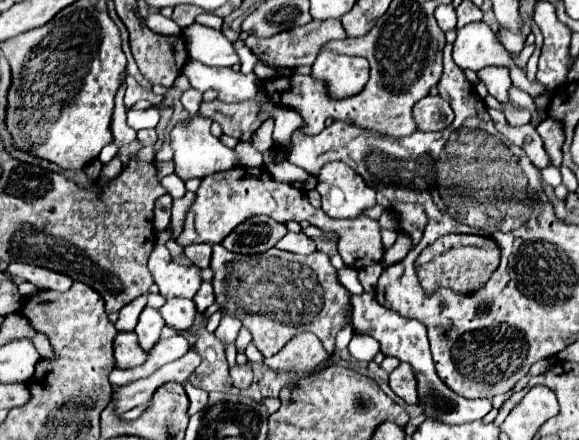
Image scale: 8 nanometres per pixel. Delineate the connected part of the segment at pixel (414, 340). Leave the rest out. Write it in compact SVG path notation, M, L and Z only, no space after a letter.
M365 292L361 296L353 296L353 326L359 332L373 334L381 342L381 352L385 356L395 356L401 362L411 364L415 380L417 380L417 392L419 392L419 404L423 406L423 414L429 420L437 420L443 424L465 424L473 420L481 420L489 410L491 410L491 400L469 400L459 394L455 394L435 372L431 352L429 352L429 342L427 342L427 330L421 322L417 320L407 320L393 310L387 310L385 306L379 306L375 302L373 292Z

